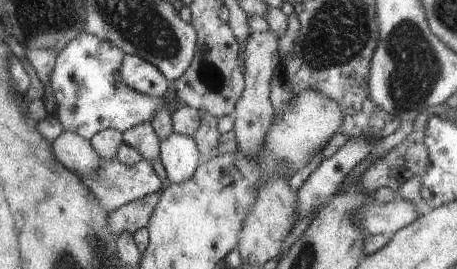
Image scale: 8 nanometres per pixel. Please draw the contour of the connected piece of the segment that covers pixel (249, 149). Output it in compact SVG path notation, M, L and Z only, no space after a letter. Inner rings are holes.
M270 29L251 32L244 42L244 89L234 104L235 113L232 131L236 136L236 145L239 151L246 155L256 155L262 147L263 137L272 123L273 108L269 103L269 82L274 75L275 67L280 62L277 55L277 36Z

